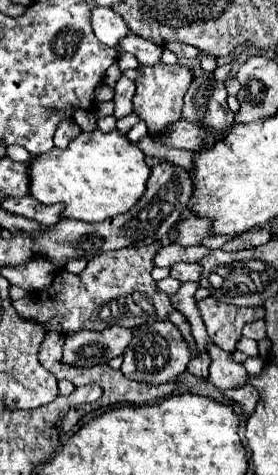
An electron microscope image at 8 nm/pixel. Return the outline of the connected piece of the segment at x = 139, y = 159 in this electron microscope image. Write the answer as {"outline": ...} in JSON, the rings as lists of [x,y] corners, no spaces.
{"outline":[[[100,129],[90,131],[90,133],[80,133],[66,149],[52,149],[50,153],[44,153],[36,157],[30,163],[30,195],[36,197],[44,205],[54,205],[54,203],[64,203],[64,217],[72,219],[82,219],[82,221],[106,221],[108,217],[116,217],[120,213],[126,213],[140,201],[144,195],[148,177],[150,177],[150,167],[146,163],[146,155],[134,145],[126,133],[114,129],[110,133],[102,133]]]}

